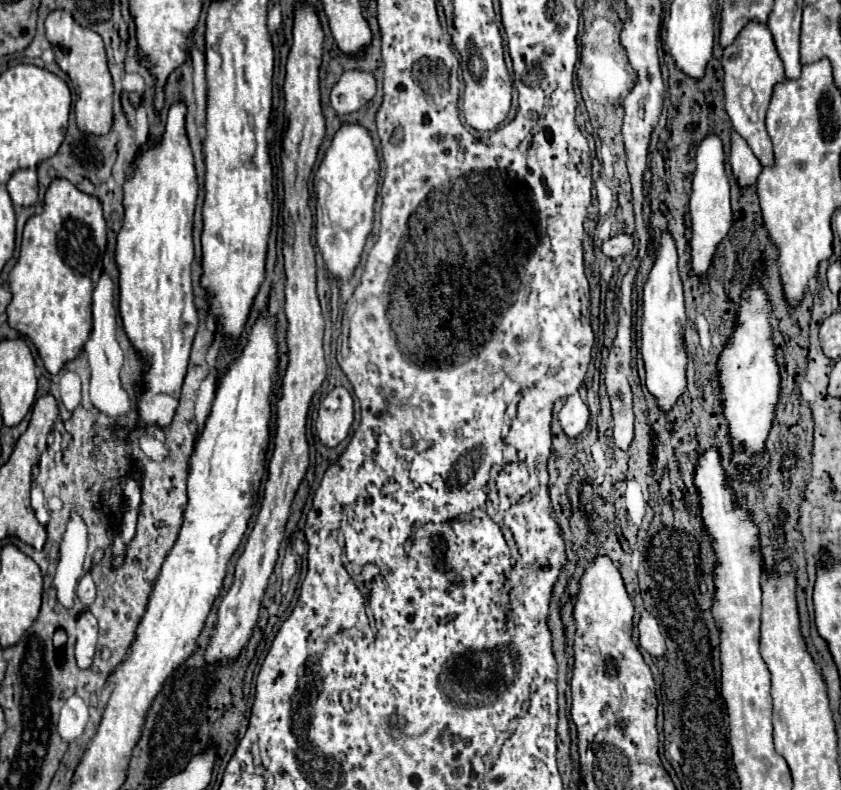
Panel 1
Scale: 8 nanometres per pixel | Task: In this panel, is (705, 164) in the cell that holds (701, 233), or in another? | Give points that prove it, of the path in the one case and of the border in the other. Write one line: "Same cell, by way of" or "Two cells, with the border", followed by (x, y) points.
Same cell, by way of (704, 199)

